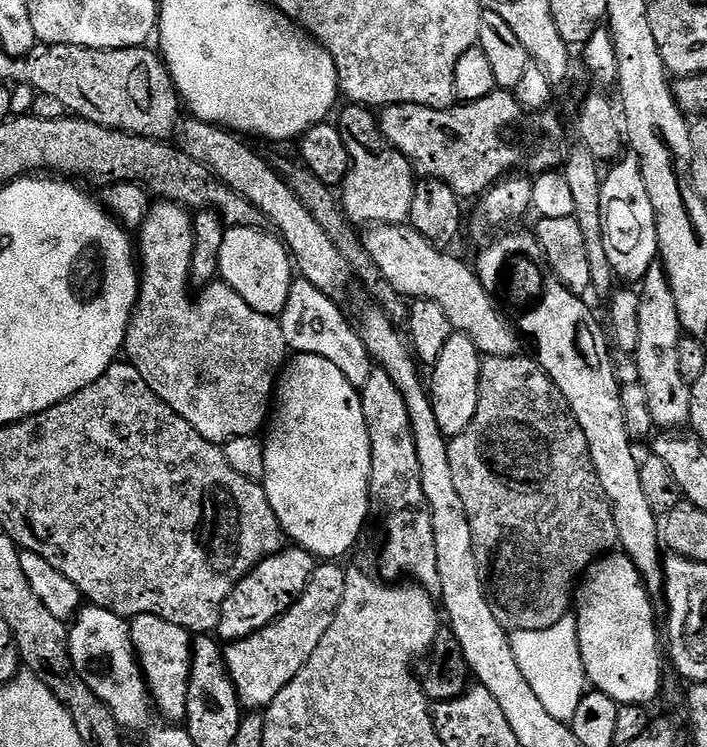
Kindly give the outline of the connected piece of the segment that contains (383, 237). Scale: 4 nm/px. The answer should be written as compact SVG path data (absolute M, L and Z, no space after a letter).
M377 224L369 227L362 239L374 264L400 296L438 302L446 310L453 329L469 336L484 356L515 356L521 351L522 337L515 323L502 311L496 297L482 286L471 263L463 264L451 256L451 251L437 248L408 224Z

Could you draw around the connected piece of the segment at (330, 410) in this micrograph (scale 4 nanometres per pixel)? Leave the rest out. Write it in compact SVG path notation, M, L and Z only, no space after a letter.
M293 355L276 381L274 411L267 432L264 440L266 474L262 483L285 537L324 562L346 555L355 546L364 528L368 504L370 508L368 483L372 455L358 389L346 382L346 374L342 374L334 362L326 362L326 358L317 356Z

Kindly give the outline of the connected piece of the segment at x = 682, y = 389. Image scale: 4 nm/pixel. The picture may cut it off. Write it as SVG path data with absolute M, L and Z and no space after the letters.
M653 266L645 274L639 285L640 305L638 318L640 333L636 359L638 383L646 386L646 394L650 394L650 415L654 417L656 428L660 430L680 430L688 424L690 418L689 380L682 378L682 369L678 367L678 342L682 335L678 306L674 304L674 294L670 288L667 274L663 267Z

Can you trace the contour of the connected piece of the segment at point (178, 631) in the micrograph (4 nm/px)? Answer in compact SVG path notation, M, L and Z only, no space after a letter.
M154 614L131 617L130 627L136 657L140 660L140 669L144 671L144 680L148 684L155 711L159 715L161 712L168 719L165 721L183 721L186 717L186 698L192 669L193 633L186 631L182 626L174 626L174 622L166 622L166 618L158 618Z

